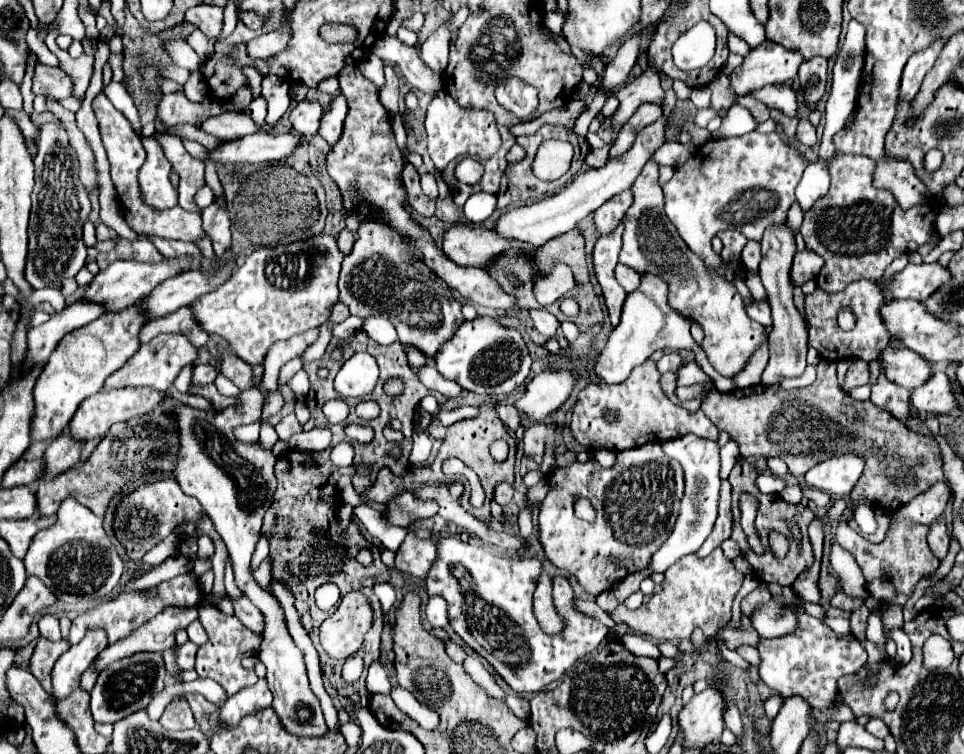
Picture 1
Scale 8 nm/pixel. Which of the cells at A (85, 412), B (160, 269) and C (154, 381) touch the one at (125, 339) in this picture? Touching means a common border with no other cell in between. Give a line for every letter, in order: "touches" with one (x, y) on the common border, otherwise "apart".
A: touches (79, 407)
B: touches (120, 311)
C: touches (118, 368)

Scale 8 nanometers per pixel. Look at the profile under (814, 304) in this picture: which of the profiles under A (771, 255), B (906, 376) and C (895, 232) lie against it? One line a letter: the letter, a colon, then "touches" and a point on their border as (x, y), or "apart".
A: touches (807, 329)
B: touches (878, 358)
C: touches (846, 285)

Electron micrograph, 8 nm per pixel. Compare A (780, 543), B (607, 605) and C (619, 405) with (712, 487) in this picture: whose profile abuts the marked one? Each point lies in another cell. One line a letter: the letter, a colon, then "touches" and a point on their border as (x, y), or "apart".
A: apart
B: touches (614, 597)
C: touches (692, 434)

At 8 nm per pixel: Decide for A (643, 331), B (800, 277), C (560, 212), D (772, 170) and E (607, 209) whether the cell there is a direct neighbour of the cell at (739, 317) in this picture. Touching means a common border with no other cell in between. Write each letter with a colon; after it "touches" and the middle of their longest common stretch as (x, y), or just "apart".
A: touches (665, 296)
B: apart
C: touches (639, 174)
D: touches (680, 235)
E: touches (629, 204)

